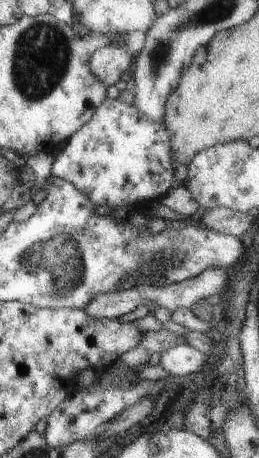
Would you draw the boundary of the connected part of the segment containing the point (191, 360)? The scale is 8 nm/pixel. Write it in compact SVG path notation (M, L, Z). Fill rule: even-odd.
M183 343L164 350L154 356L154 359L169 373L169 376L173 374L182 377L199 372L208 361L208 356Z

